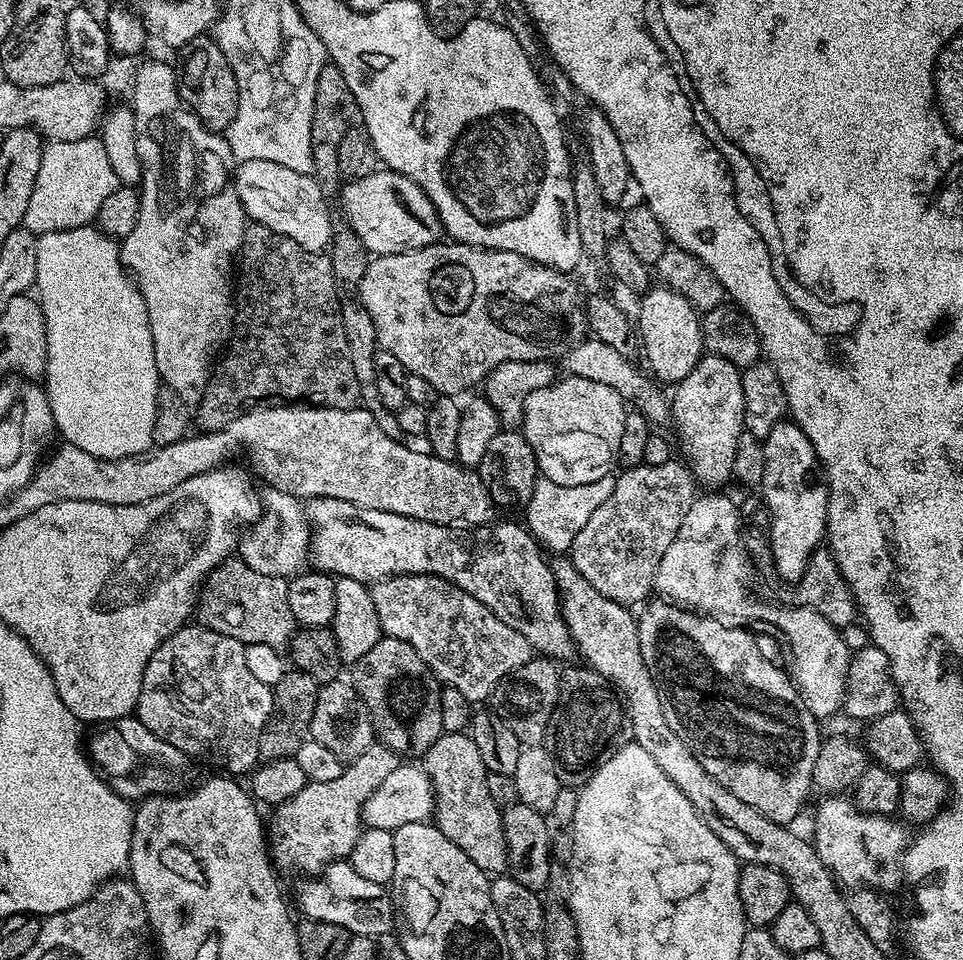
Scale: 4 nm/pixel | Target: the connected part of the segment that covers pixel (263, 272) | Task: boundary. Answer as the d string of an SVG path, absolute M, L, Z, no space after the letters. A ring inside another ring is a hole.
M249 223L238 253L233 333L208 380L202 402L195 405L195 423L200 423L204 432L217 432L242 418L242 414L259 408L357 407L360 404L360 383L358 374L354 374L354 362L350 362L339 291L331 255L311 252L266 226Z

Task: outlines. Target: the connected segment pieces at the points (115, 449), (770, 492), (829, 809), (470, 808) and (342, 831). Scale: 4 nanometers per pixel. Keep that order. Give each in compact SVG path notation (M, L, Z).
M85 226L83 228L71 228L70 230L58 230L57 232L39 233L36 249L38 250L38 270L36 271L35 291L38 293L40 309L46 322L46 342L48 343L48 361L44 376L48 401L52 407L52 423L55 431L65 437L67 443L81 448L86 454L92 454L100 460L124 460L127 456L145 455L153 447L152 431L154 430L154 418L156 417L156 396L160 393L162 381L158 374L158 366L154 358L154 346L152 345L152 331L148 325L146 314L146 302L142 294L132 282L124 263L120 260L120 244L113 237L101 232L99 227Z
M795 420L778 422L763 442L766 470L758 492L766 512L768 508L772 515L772 521L766 524L766 539L774 546L777 576L784 582L798 582L828 530L828 490L823 483L812 481L812 471L818 468L816 451Z
M842 796L827 797L823 799L814 822L813 847L822 858L822 862L837 881L849 888L869 887L873 890L887 892L902 882L902 859L908 845L908 833L900 828L894 818L883 814L865 814L854 805L853 801Z
M444 732L422 754L422 767L427 776L432 780L432 789L436 795L436 810L434 823L462 854L474 862L485 874L504 874L509 871L508 847L504 833L504 813L496 805L494 798L490 798L488 785L488 767L482 762L482 754L478 754L478 746L474 746L471 735L464 732Z
M373 742L366 754L358 754L358 758L347 761L334 782L310 780L305 788L294 794L294 798L275 805L276 817L272 824L270 820L270 836L274 841L270 855L275 867L281 873L305 872L305 877L316 878L329 864L351 857L362 831L366 798L370 798L370 794L374 794L374 790L378 790L382 781L401 763L398 753L385 744Z

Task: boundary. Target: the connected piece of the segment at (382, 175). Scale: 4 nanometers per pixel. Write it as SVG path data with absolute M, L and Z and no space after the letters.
M377 170L374 174L366 174L366 178L348 180L338 193L340 208L344 211L343 219L352 227L354 234L362 238L362 246L373 257L386 254L398 254L405 250L414 250L422 246L441 243L446 233L444 224L438 218L438 210L434 210L434 202L426 198L426 194L414 181L391 170Z

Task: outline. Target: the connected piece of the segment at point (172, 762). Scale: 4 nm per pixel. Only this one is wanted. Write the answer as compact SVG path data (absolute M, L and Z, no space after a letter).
M135 715L124 716L101 728L104 729L94 733L89 744L87 741L86 752L102 779L125 800L139 802L150 796L167 796L181 787L180 775L186 763L184 752L146 730Z

